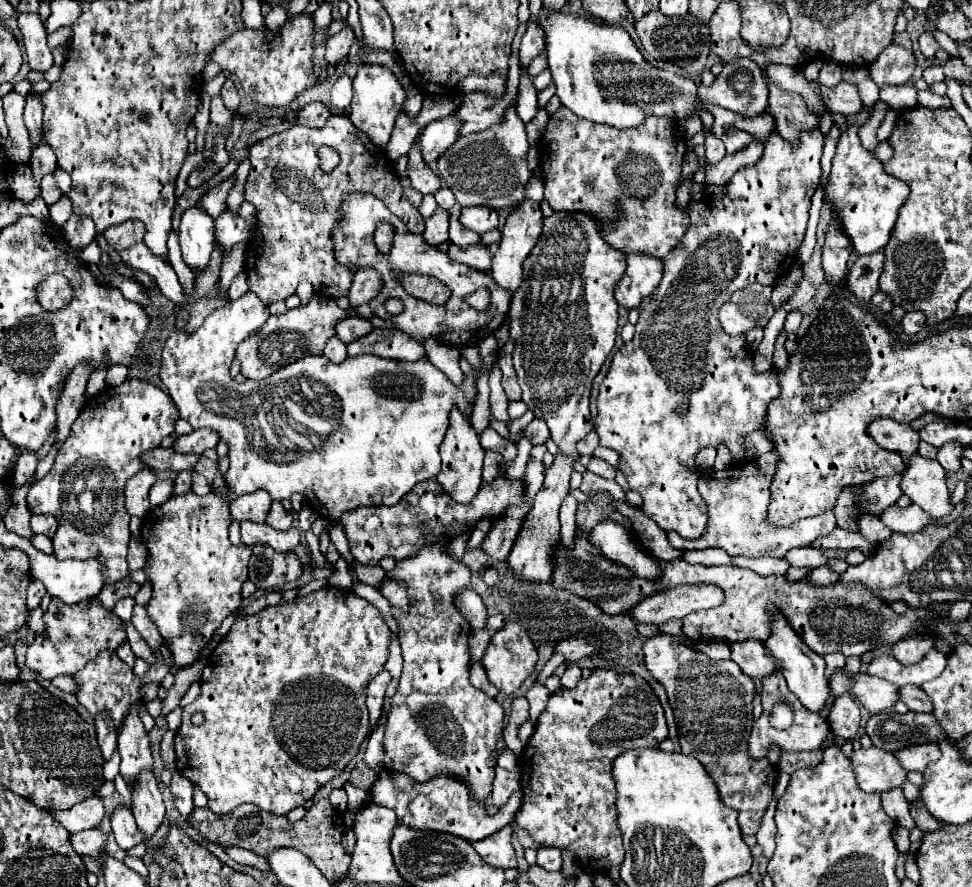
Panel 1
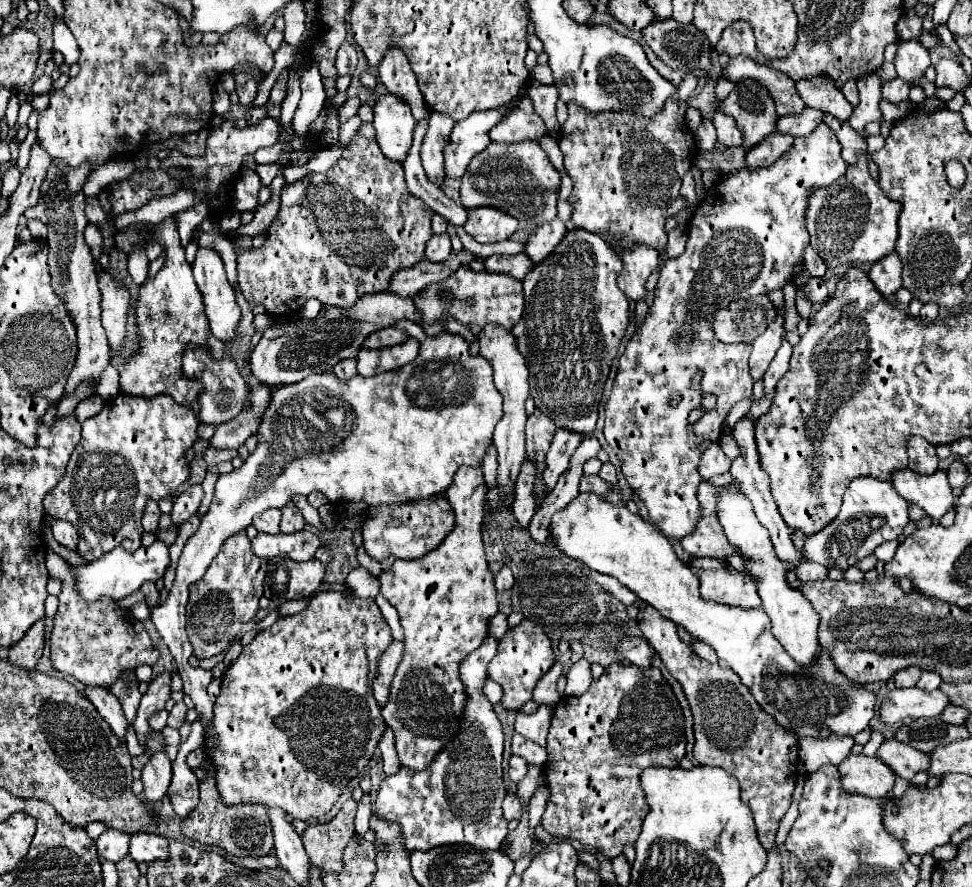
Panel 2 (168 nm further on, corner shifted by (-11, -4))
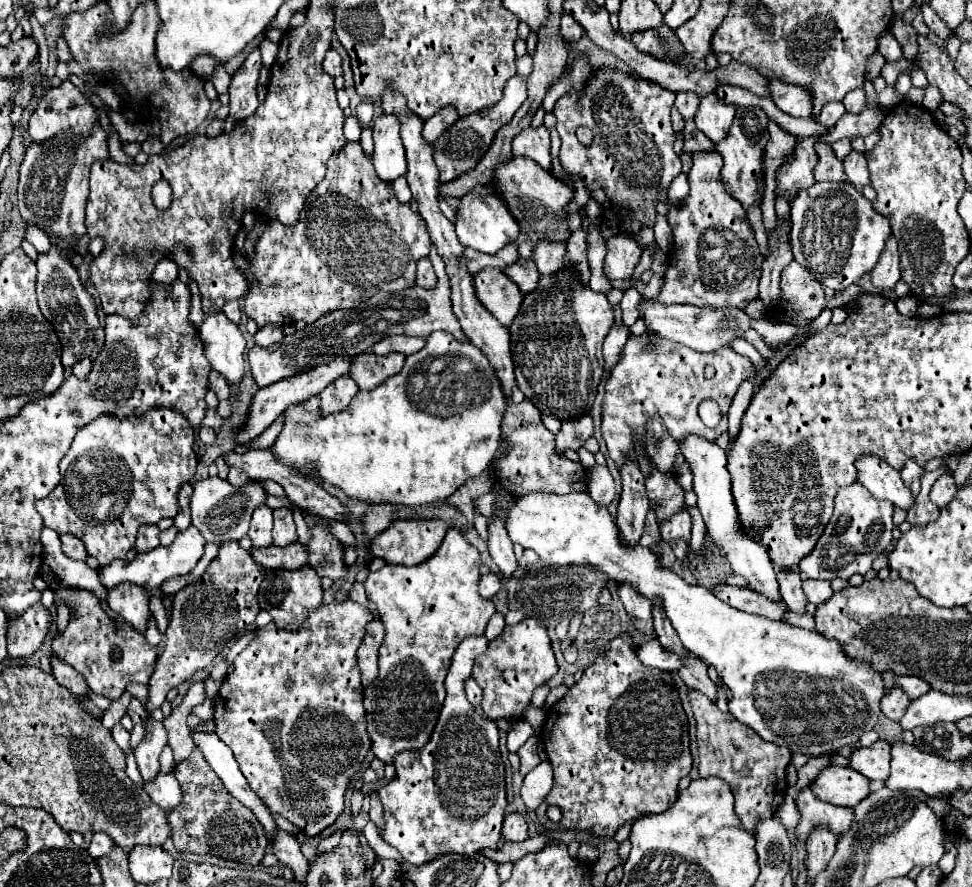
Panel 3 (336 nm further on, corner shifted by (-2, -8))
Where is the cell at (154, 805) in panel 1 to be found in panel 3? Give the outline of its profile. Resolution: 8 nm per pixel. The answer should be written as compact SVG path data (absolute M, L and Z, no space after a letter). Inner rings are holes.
M148 717L146 719L146 735L134 751L136 761L138 761L138 769L144 779L154 779L156 773L160 771L158 757L160 757L166 743L168 743L168 735L166 735L164 725L160 721L154 721L152 717Z

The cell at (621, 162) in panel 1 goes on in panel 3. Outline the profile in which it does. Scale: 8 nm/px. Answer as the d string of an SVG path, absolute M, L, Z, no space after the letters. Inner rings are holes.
M600 67L594 71L582 91L570 91L556 101L554 115L556 115L556 131L562 139L560 147L560 163L566 173L578 175L586 181L590 197L594 197L602 205L602 217L620 221L624 217L640 219L646 227L652 227L656 217L654 203L658 201L658 191L668 189L670 183L680 175L682 165L678 155L672 151L676 141L672 123L670 123L670 109L674 105L674 93L644 79L638 79L630 73L624 73L614 67ZM578 127L590 127L594 131L592 147L584 147L576 139Z

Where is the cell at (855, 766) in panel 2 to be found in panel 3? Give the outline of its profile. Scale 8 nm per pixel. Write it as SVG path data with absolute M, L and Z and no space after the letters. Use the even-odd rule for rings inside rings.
M828 765L820 771L810 789L818 799L826 803L838 807L854 807L864 797L868 797L868 785L870 781L858 771L852 771L850 767Z

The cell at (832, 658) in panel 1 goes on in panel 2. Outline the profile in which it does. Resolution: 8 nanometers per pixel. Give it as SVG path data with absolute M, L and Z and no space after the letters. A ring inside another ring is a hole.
M831 735L827 739L805 737L803 747L799 745L799 757L805 761L807 773L817 771L827 763L841 763L853 747L853 737L849 735Z

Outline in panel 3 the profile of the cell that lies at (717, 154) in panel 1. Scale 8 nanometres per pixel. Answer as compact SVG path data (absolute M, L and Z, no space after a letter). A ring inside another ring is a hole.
M688 91L676 93L674 105L676 105L676 109L680 111L680 115L682 115L684 119L692 119L692 117L696 115L698 103L700 103L700 97L698 97L696 93L688 93Z

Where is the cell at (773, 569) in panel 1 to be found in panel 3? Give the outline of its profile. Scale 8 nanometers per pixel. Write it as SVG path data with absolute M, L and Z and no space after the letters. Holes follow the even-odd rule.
M806 579L806 581L802 583L802 587L804 587L804 593L806 593L808 601L814 603L814 605L822 605L822 603L826 603L826 601L834 595L830 583L824 583L824 581Z

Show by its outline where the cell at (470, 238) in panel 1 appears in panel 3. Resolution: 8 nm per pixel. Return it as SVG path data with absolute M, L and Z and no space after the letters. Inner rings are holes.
M406 175L399 177L392 183L394 195L398 201L402 203L408 203L412 199L412 193L408 186Z

